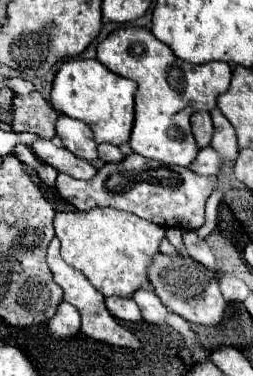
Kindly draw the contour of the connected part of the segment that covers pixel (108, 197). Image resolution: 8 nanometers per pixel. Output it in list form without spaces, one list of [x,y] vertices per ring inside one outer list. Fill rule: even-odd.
[[[128,153],[120,163],[106,163],[94,179],[78,181],[66,173],[58,173],[56,189],[76,209],[88,211],[94,207],[112,207],[134,213],[160,227],[200,229],[204,225],[204,205],[216,187],[216,177],[202,177],[186,167],[156,163],[138,153]]]

